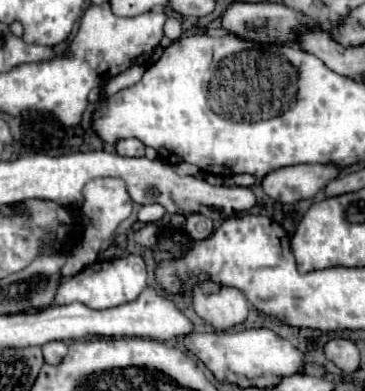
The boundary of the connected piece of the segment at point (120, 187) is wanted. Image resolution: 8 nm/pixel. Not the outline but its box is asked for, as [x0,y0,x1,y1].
[61,177,133,277]

